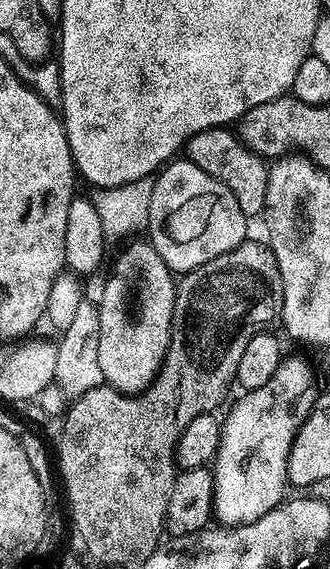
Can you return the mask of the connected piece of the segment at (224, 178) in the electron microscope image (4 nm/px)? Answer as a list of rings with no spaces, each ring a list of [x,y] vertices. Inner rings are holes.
[[[215,126],[205,132],[197,132],[187,141],[185,147],[186,161],[197,164],[201,172],[213,176],[241,204],[241,212],[248,220],[255,220],[260,217],[265,208],[265,192],[269,188],[269,166],[268,163],[239,139],[234,129]]]

